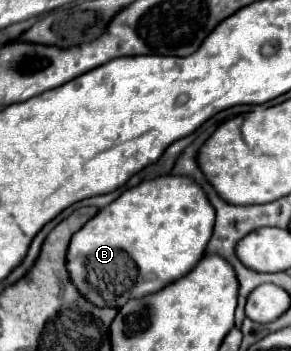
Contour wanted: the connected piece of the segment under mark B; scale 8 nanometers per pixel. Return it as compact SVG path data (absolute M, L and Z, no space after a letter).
M164 175L152 181L144 181L132 189L126 189L116 201L100 209L68 245L66 269L76 289L98 307L122 309L130 299L142 299L150 293L158 293L166 285L182 279L204 257L204 249L210 241L214 227L214 207L208 203L204 191L188 177Z

